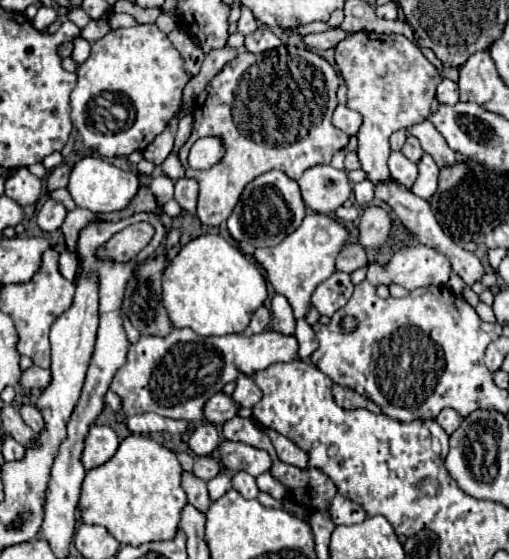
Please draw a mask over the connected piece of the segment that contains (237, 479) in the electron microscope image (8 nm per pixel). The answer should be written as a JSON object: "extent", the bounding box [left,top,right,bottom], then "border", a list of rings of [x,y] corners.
{"extent":[232,471,260,499],"border":[[[240,471],[240,473],[236,473],[236,475],[232,477],[232,487],[234,487],[244,499],[254,499],[254,497],[260,493],[260,489],[256,487],[256,479],[254,479],[252,475],[244,473],[244,471]]]}

